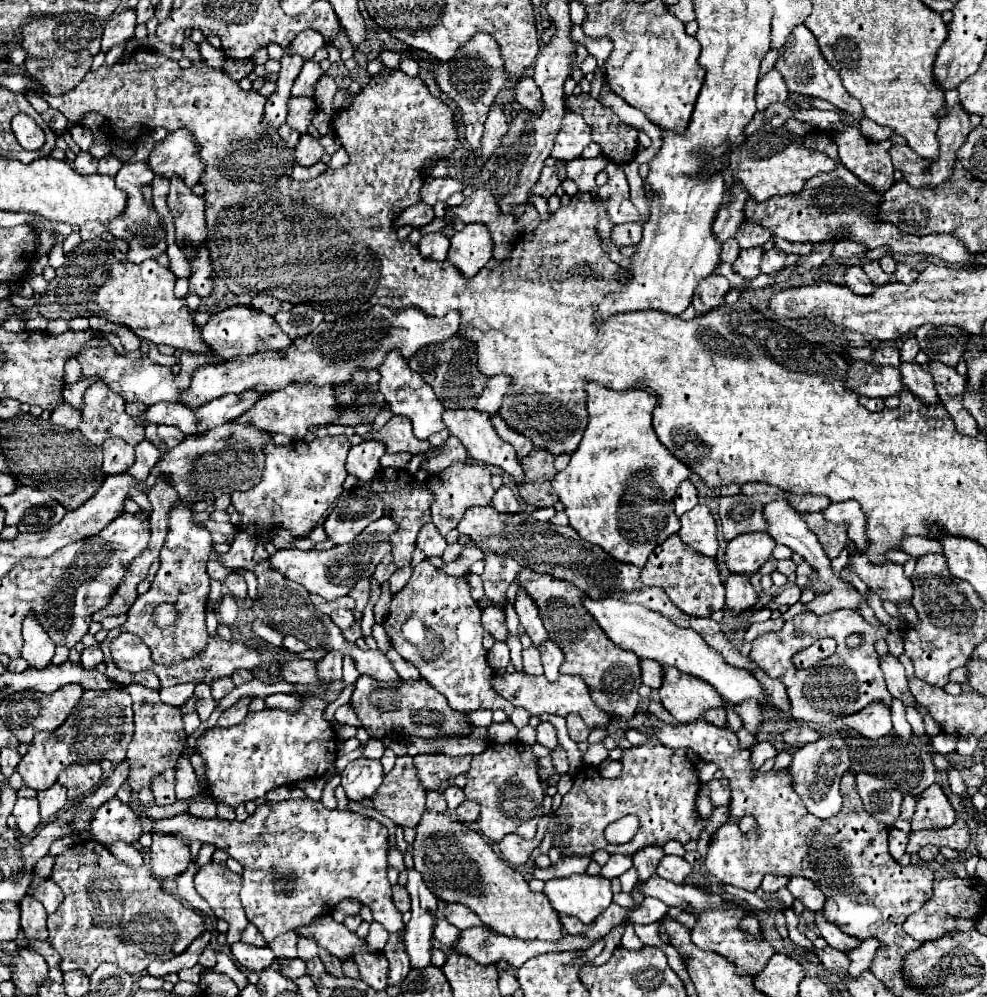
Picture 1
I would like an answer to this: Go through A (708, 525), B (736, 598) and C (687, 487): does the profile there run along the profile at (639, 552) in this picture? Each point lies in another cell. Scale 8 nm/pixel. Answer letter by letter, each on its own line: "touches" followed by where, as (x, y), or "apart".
A: touches (680, 524)
B: apart
C: touches (674, 496)

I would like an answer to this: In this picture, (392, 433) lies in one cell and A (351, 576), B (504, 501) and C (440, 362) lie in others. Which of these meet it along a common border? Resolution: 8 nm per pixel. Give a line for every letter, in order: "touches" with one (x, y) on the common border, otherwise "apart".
A: apart
B: apart
C: apart

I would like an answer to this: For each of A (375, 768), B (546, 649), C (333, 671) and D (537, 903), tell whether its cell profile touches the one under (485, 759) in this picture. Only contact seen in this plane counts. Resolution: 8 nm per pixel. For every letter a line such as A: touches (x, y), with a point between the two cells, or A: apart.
A: apart
B: apart
C: apart
D: touches (484, 836)

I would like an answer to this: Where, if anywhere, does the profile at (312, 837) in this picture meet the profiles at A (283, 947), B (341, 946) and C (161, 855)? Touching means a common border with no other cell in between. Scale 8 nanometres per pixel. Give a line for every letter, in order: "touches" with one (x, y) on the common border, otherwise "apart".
A: touches (282, 933)
B: touches (314, 919)
C: touches (171, 833)

